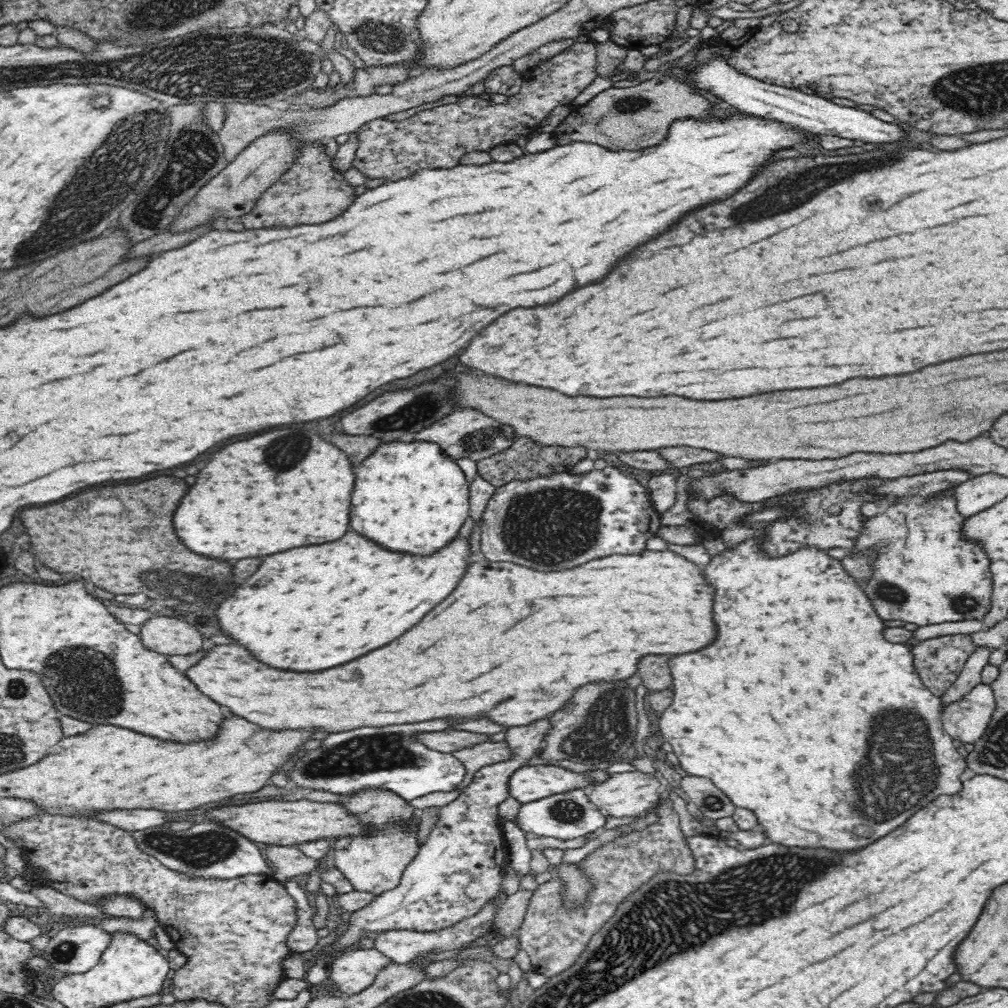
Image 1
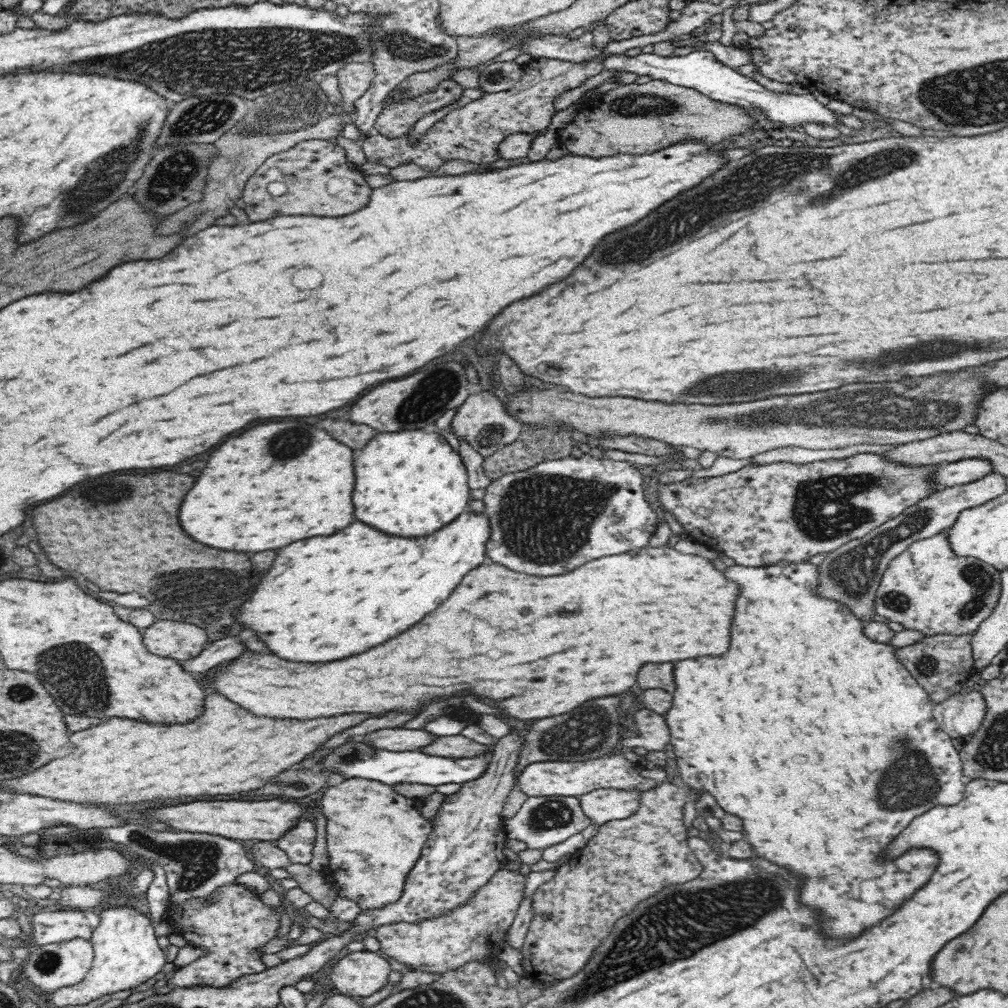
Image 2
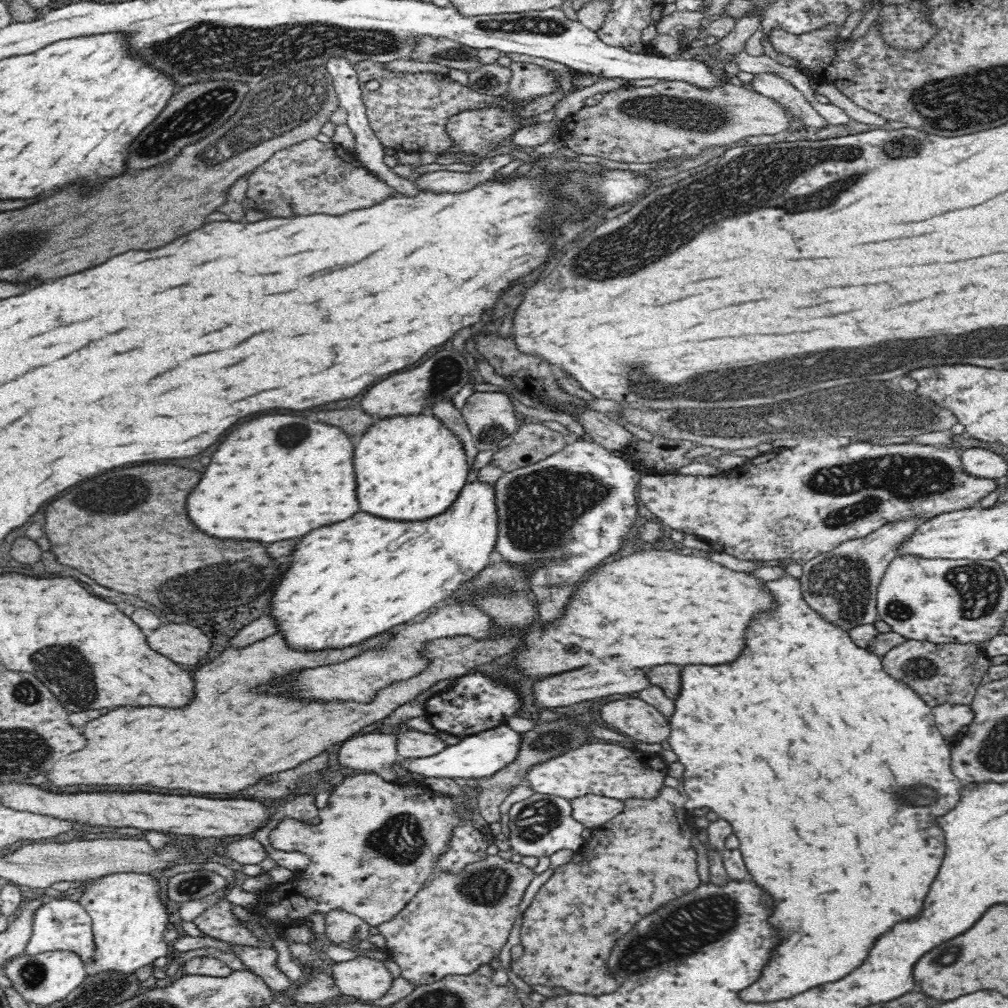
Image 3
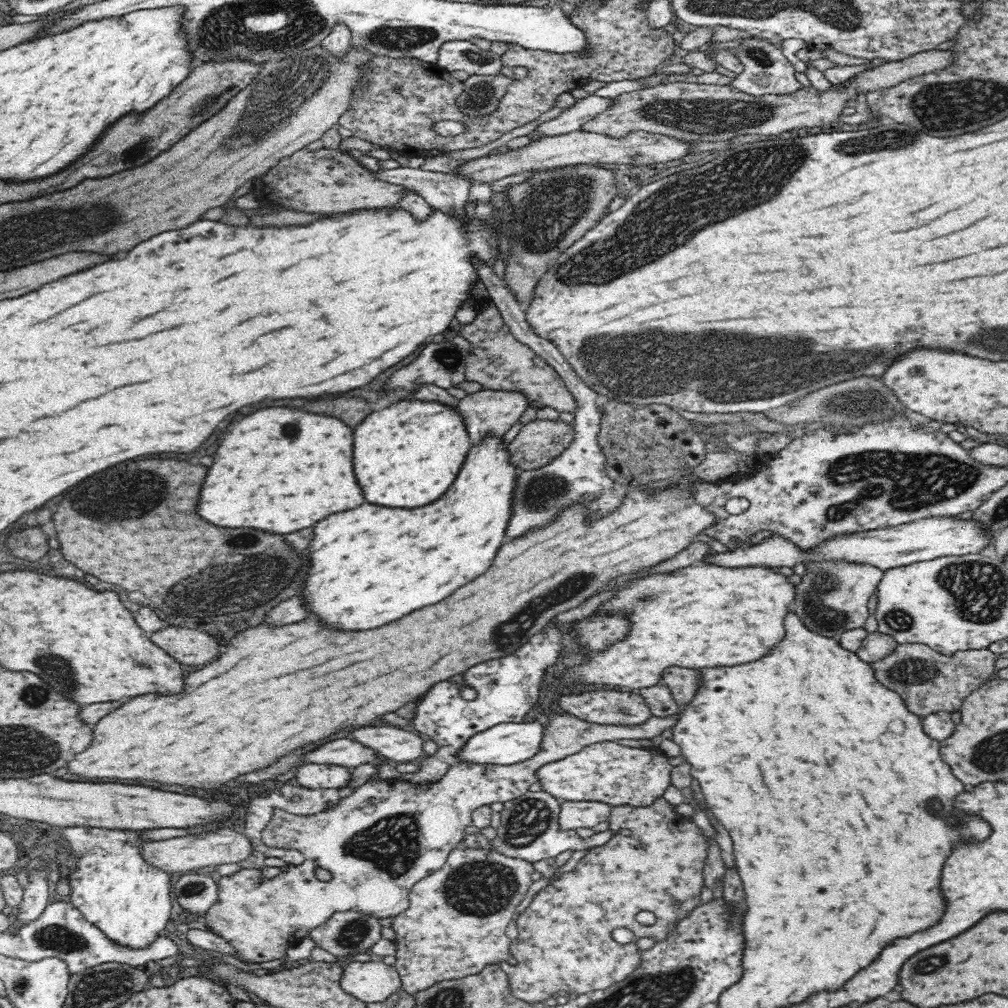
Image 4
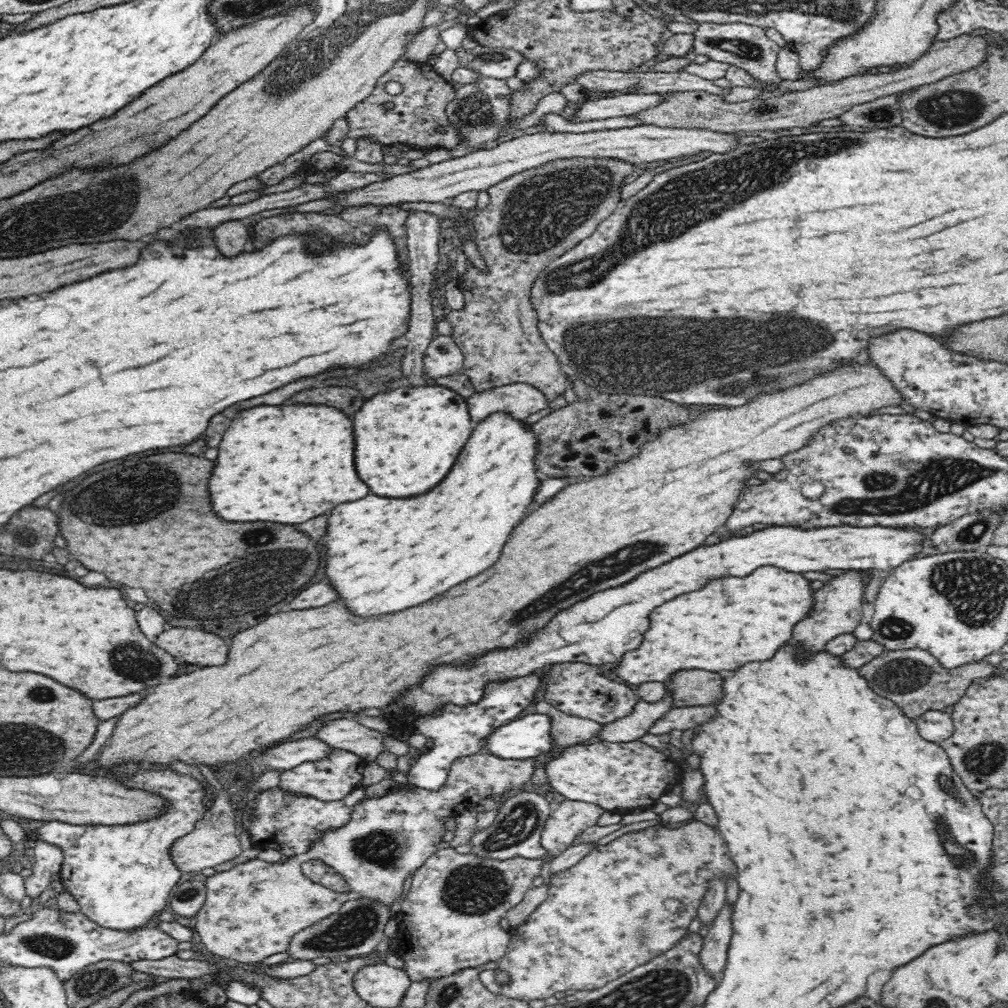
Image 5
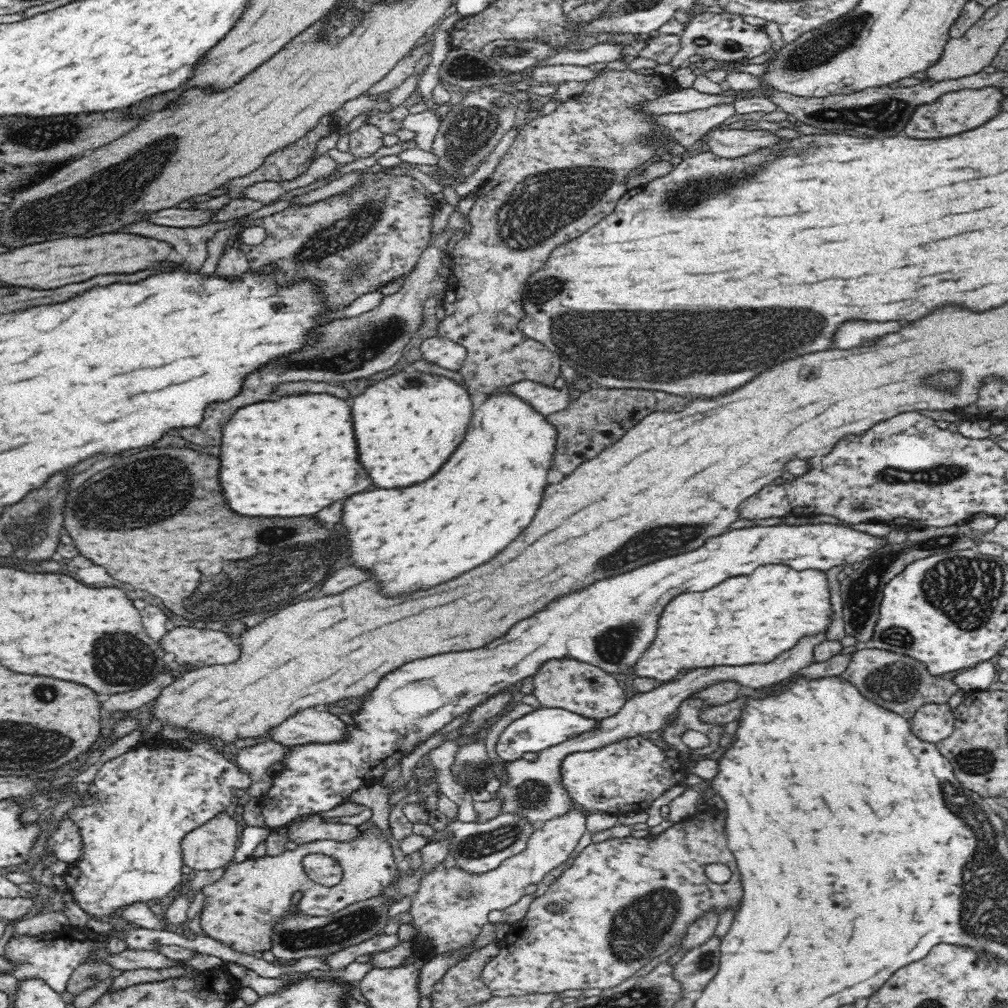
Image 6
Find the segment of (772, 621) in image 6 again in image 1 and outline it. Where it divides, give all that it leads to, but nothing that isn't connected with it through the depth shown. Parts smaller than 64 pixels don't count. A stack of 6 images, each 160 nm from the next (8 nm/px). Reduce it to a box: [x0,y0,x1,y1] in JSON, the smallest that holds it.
[185,549,716,732]

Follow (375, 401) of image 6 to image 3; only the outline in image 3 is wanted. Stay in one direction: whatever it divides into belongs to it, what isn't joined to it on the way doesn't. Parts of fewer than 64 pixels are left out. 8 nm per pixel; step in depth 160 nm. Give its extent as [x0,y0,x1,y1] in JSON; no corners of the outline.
[354,414,469,520]

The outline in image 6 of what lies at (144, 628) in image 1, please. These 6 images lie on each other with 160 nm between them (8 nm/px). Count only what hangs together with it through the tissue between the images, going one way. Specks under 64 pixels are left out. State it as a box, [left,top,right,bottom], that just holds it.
[160,627,240,668]

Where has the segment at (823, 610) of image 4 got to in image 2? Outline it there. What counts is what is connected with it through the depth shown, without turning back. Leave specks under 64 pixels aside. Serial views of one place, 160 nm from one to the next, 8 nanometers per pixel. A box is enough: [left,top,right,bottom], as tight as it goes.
[816,472,1007,621]

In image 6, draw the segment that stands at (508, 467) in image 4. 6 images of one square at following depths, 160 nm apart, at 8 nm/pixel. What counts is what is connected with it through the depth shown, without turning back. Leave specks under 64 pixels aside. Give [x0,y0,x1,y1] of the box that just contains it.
[342,389,556,596]

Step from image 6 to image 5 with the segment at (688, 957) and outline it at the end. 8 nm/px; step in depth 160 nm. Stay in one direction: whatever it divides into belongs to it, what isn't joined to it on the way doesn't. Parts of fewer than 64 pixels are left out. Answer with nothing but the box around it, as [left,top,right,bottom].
[698,907,732,977]

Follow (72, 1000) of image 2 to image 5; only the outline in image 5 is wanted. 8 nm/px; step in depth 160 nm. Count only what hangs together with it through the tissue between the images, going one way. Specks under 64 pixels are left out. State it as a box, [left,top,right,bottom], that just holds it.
[38,768,210,930]

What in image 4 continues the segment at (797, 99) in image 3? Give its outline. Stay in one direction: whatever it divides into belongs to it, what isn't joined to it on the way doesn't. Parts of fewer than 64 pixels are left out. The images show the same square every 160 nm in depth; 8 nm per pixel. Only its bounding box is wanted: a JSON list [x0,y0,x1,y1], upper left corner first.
[728,36,802,96]

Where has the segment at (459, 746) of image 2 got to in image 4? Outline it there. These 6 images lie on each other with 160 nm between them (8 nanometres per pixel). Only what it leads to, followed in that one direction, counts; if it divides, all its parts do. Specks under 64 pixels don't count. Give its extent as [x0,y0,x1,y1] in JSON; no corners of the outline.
[346,724,422,762]

